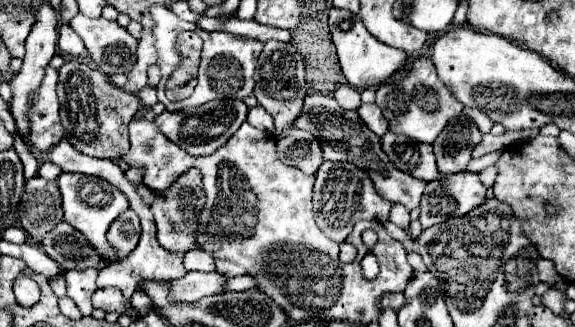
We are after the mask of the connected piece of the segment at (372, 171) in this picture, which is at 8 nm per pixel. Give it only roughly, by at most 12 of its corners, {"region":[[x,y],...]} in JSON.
{"region":[[306,96],[300,130],[324,160],[352,162],[412,210],[426,184],[394,168],[380,138],[334,96]]}

